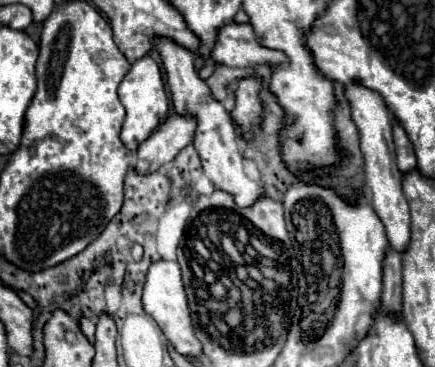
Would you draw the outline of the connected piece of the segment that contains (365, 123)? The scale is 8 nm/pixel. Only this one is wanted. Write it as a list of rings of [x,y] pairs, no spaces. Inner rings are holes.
[[[346,84],[344,96],[350,102],[352,120],[360,132],[360,150],[364,154],[364,174],[366,174],[366,188],[372,196],[372,206],[380,220],[384,222],[388,242],[394,250],[404,252],[410,240],[410,210],[406,196],[402,192],[402,172],[396,164],[396,148],[392,140],[392,126],[390,126],[390,110],[384,98],[362,84]]]

